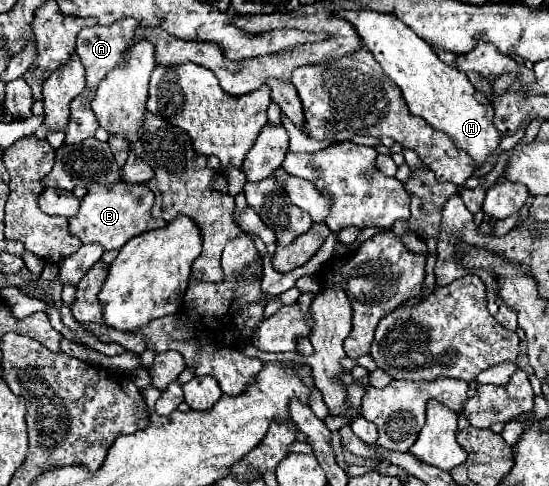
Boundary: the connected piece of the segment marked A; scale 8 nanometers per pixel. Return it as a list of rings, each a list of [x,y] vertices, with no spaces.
[[[123,18],[111,26],[93,26],[79,32],[75,54],[87,70],[87,88],[97,88],[109,70],[123,60],[123,52],[133,40],[135,28],[135,18]]]

